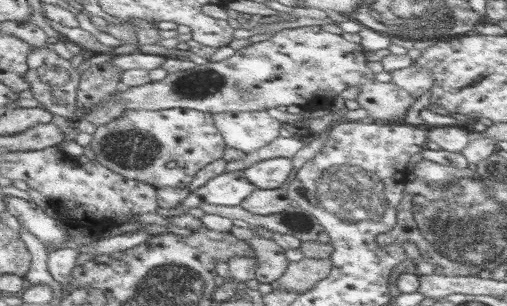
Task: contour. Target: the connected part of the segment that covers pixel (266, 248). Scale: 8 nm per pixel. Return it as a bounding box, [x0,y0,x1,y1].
[229,226,287,284]

